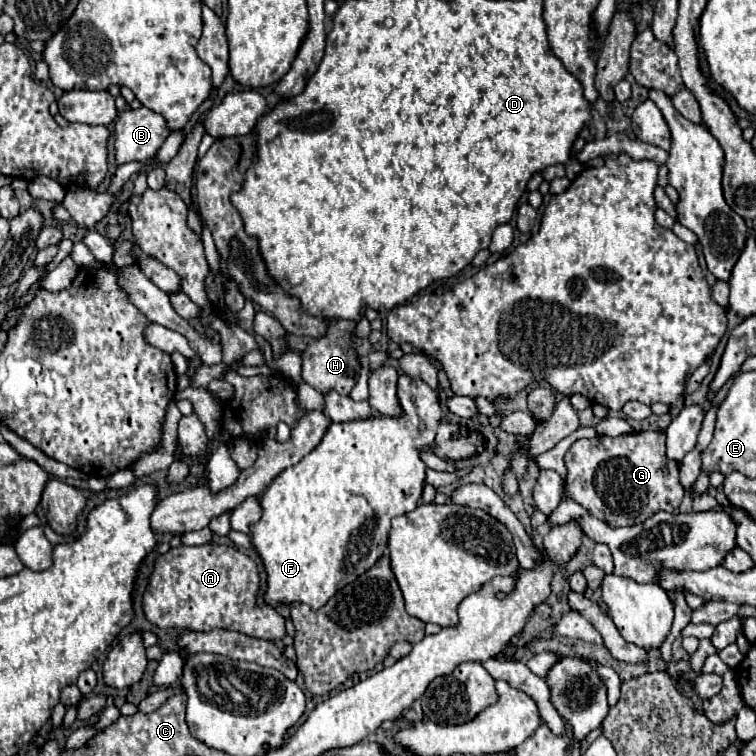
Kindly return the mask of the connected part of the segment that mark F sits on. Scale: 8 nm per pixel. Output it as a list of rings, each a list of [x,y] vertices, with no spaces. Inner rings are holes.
[[[400,375],[398,377],[398,403],[402,409],[400,417],[388,417],[388,415],[374,415],[370,419],[358,419],[358,421],[346,421],[346,423],[330,423],[330,427],[326,429],[322,441],[306,455],[302,457],[300,463],[284,469],[270,485],[268,489],[262,493],[260,501],[262,501],[262,517],[258,523],[252,525],[252,541],[256,551],[260,553],[260,557],[264,559],[266,565],[266,573],[268,573],[268,591],[266,591],[266,603],[268,605],[278,605],[278,603],[306,603],[312,609],[320,609],[340,587],[348,585],[350,581],[356,581],[362,573],[366,573],[386,551],[386,543],[388,543],[388,531],[390,531],[390,521],[398,515],[410,513],[414,511],[414,507],[418,507],[418,501],[422,497],[422,489],[424,489],[424,479],[426,479],[426,463],[420,459],[422,451],[428,451],[434,443],[436,431],[440,421],[444,419],[444,411],[438,399],[438,393],[432,391],[422,379],[410,379],[410,375]]]

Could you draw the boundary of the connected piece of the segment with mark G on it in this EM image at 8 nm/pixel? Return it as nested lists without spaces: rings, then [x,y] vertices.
[[[638,431],[620,437],[594,437],[578,439],[568,449],[566,457],[566,489],[574,501],[578,501],[590,515],[606,521],[610,527],[644,523],[656,511],[676,511],[684,499],[684,487],[678,477],[678,461],[666,459],[666,437],[656,431]]]

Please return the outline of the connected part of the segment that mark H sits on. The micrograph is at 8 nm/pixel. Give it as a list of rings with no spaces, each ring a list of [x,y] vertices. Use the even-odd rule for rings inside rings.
[[[334,319],[334,321],[324,321],[324,323],[328,331],[322,337],[308,343],[308,347],[302,353],[302,379],[322,393],[334,389],[340,395],[350,395],[360,375],[360,361],[358,361],[358,351],[350,347],[350,341],[346,341],[340,329],[354,329],[358,321]]]

